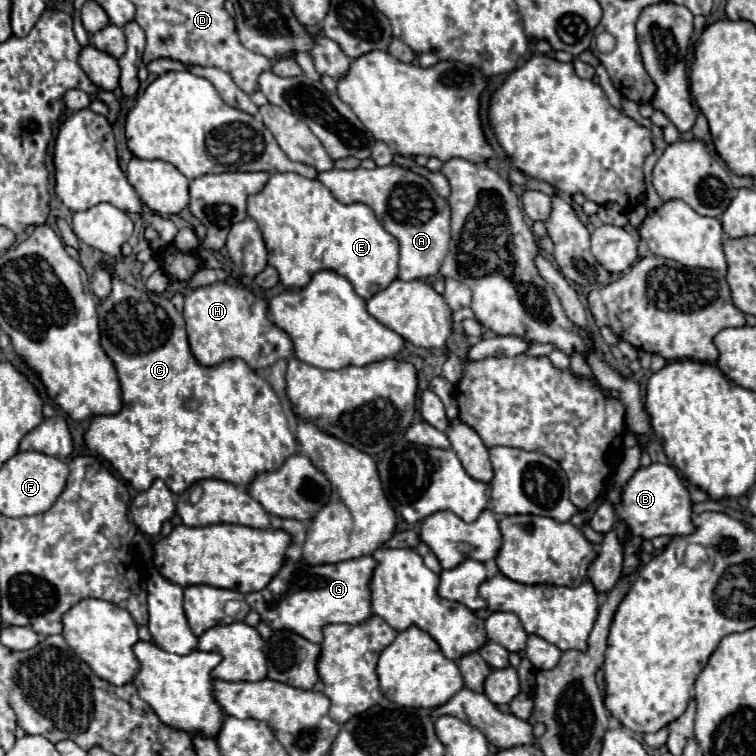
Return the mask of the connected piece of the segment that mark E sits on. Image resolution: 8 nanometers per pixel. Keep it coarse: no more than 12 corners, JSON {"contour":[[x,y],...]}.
{"contour":[[274,172],[248,198],[284,288],[334,270],[368,300],[398,276],[372,208]]}

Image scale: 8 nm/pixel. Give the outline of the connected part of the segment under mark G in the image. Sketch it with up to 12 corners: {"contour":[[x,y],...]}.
{"contour":[[372,556],[286,558],[244,598],[272,630],[320,644],[372,616]]}

